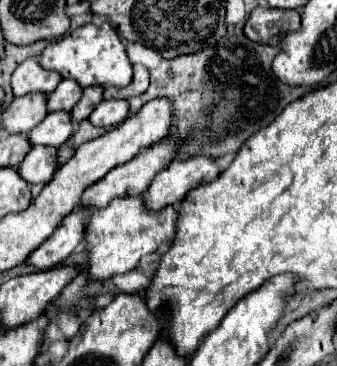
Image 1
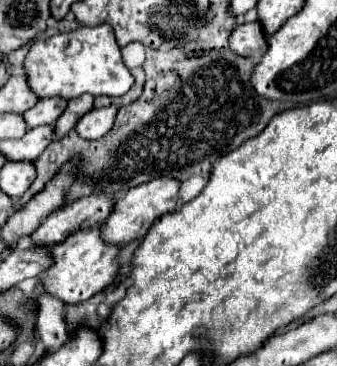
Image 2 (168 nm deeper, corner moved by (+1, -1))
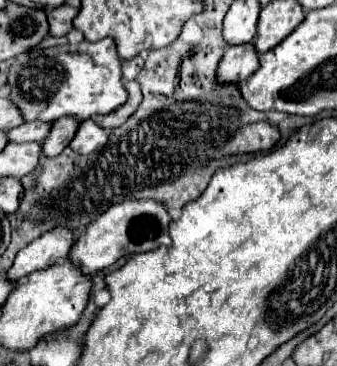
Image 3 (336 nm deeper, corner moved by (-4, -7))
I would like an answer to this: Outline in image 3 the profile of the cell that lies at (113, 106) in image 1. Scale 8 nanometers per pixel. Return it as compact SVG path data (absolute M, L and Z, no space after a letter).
M86 119L80 123L70 147L76 151L76 153L92 153L96 151L98 147L102 147L104 143L108 141L108 131L102 129L100 125L96 125L92 119Z

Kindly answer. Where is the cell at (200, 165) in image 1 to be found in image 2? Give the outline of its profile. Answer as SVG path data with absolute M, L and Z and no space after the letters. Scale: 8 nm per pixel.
M159 177L149 183L141 183L133 187L133 191L127 191L123 197L119 197L113 205L111 215L105 219L101 225L101 239L107 245L127 245L135 239L143 239L147 231L151 229L153 221L159 219L165 213L173 213L177 209L177 191L179 191L179 181L171 177Z

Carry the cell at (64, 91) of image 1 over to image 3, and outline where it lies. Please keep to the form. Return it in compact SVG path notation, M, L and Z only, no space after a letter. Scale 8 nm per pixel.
M28 121L22 123L20 127L14 127L8 131L8 141L12 143L28 143L28 141L38 141L42 143L46 135L50 133L52 123L42 123L42 121Z

